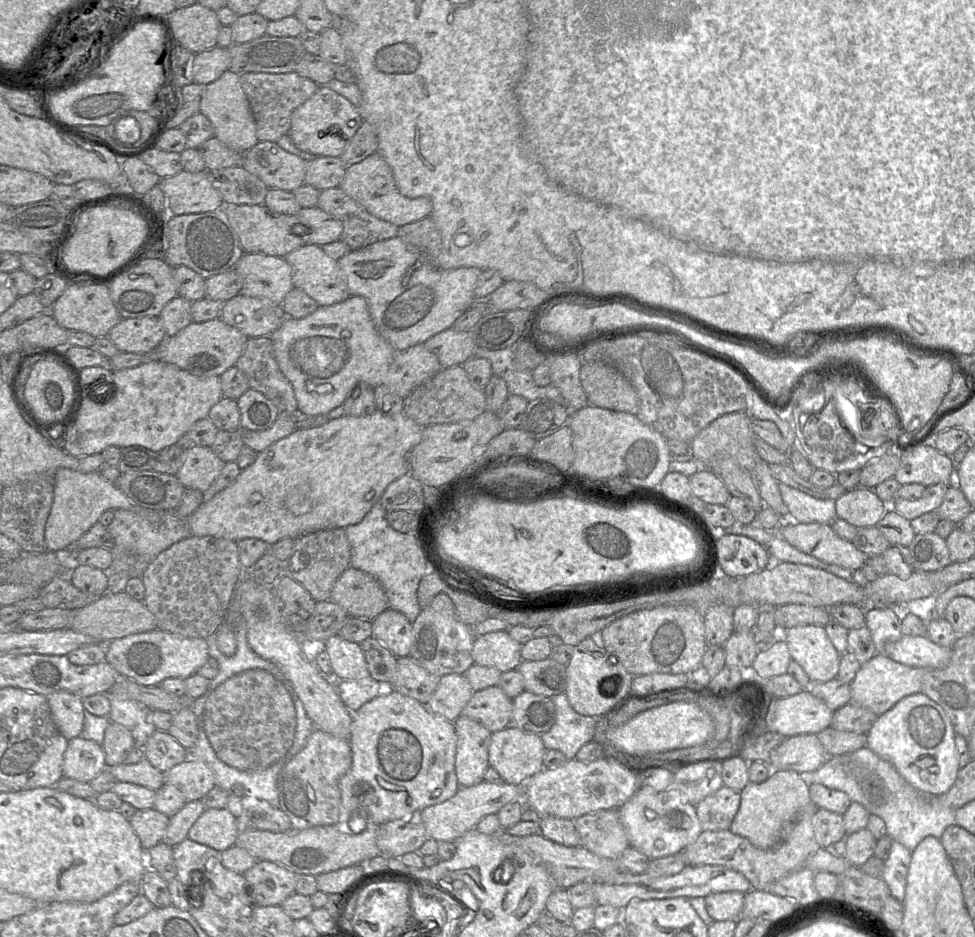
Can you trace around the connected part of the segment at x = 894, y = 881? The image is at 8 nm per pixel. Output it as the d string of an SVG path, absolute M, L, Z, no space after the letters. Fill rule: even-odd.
M893 841L889 856L884 861L884 870L881 876L888 886L891 896L901 903L905 896L911 853L912 852L902 844Z

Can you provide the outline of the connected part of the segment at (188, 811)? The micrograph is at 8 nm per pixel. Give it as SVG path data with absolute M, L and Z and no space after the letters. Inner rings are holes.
M200 800L187 802L182 809L170 817L166 833L161 842L171 847L182 842L187 838L189 829L205 809Z

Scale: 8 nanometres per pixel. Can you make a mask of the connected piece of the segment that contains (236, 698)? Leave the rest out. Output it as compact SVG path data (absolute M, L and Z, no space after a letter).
M250 669L228 678L211 692L200 726L221 761L240 771L262 771L282 759L293 745L296 710L281 682L265 670Z

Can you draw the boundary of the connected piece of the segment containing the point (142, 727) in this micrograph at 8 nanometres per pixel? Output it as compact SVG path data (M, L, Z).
M108 692L107 696L111 706L109 720L128 728L136 745L143 746L157 730L152 723L147 721L151 709L137 700L118 699L111 692Z

